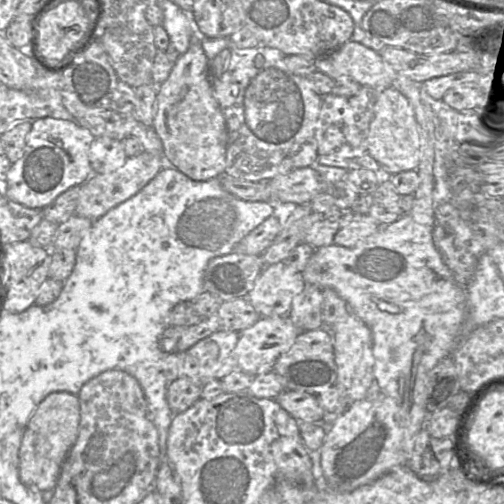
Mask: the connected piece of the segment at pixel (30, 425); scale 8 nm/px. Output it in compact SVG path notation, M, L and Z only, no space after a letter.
M66 391L52 392L38 404L23 431L19 450L19 476L24 484L40 492L54 489L62 464L77 439L79 424L77 395Z

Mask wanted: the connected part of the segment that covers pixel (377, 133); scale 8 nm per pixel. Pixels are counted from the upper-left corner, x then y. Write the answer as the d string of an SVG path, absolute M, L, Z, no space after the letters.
M393 87L380 90L367 137L367 152L391 174L417 169L421 159L421 127L408 98Z

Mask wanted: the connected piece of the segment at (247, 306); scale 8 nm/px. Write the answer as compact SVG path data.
M246 297L223 302L216 313L220 330L240 332L255 324L261 316Z

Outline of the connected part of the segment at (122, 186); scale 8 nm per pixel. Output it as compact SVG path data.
M143 151L141 154L128 157L125 164L117 170L105 174L92 174L80 186L80 195L75 214L97 220L109 210L138 193L162 169L164 156Z

